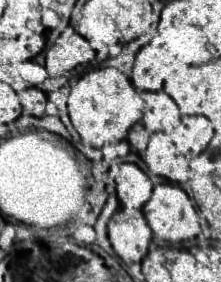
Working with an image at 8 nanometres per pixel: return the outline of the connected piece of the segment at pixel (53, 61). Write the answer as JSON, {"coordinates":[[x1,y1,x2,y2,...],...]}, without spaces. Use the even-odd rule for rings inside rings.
{"coordinates":[[62,34,46,52,46,70,50,76,62,76,74,66,92,60,94,50,80,34]]}

